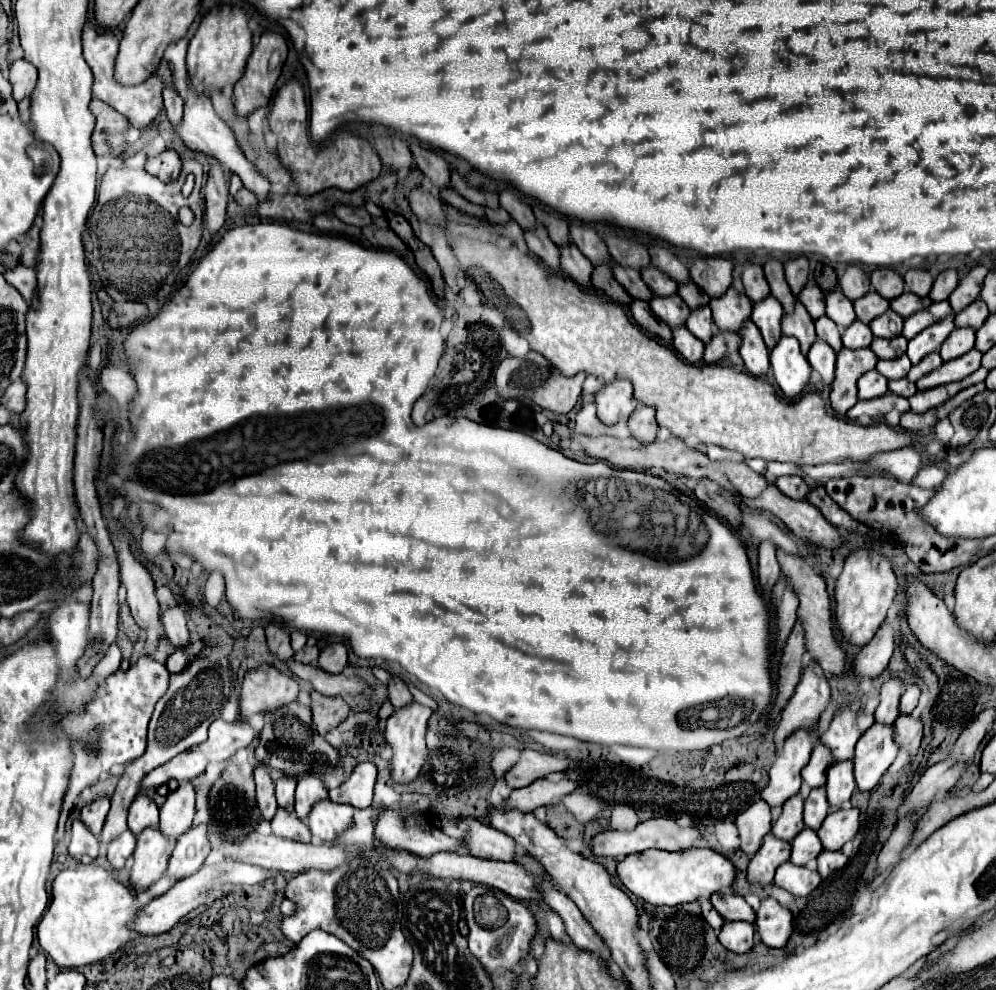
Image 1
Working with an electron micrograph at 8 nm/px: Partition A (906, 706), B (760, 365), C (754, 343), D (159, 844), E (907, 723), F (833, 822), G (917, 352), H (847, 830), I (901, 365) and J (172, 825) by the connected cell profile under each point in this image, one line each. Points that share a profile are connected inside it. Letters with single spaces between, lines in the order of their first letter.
A
B C
D
E
F H
G
I
J

